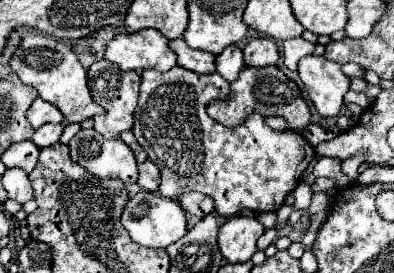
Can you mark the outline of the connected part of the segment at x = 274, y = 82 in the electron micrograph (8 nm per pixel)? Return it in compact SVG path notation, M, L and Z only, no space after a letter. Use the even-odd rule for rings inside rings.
M277 66L263 68L243 68L239 78L231 84L231 96L225 102L213 102L207 108L209 116L223 126L239 126L249 114L259 112L261 116L281 116L293 128L293 124L307 124L311 120L309 104L303 100L299 86L289 80Z

